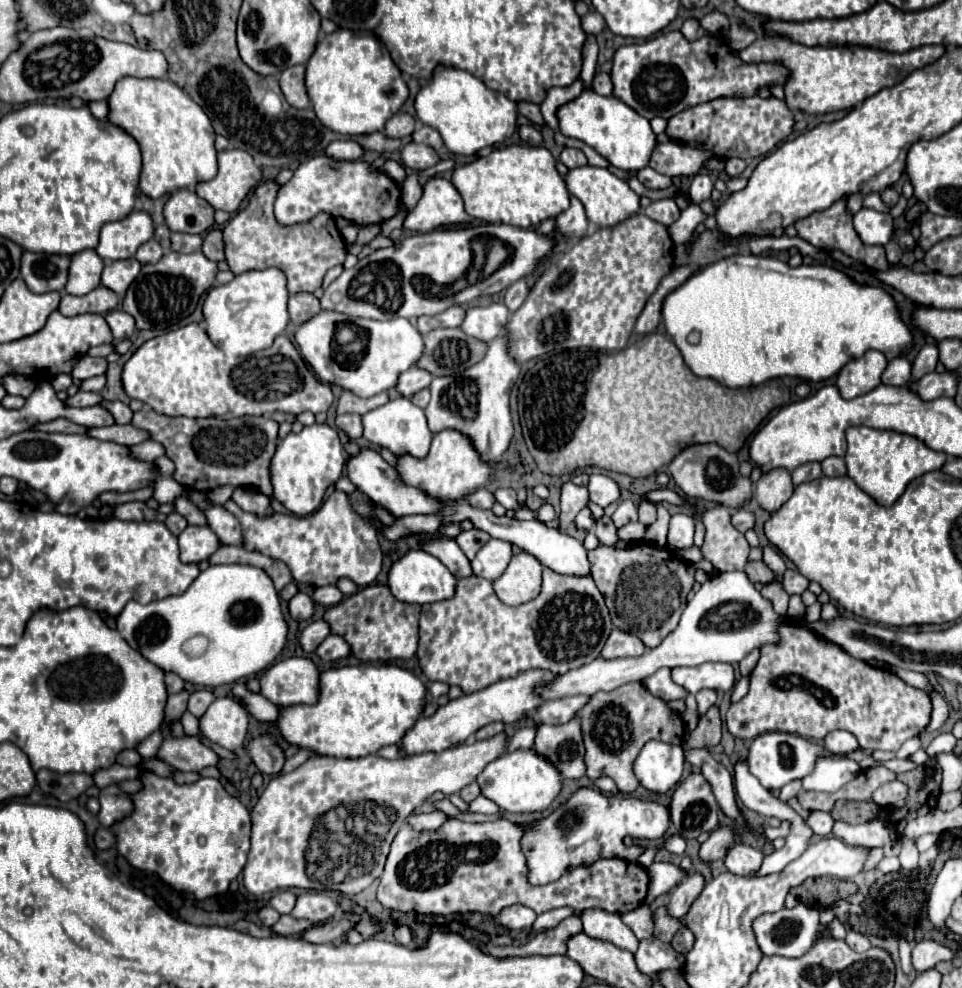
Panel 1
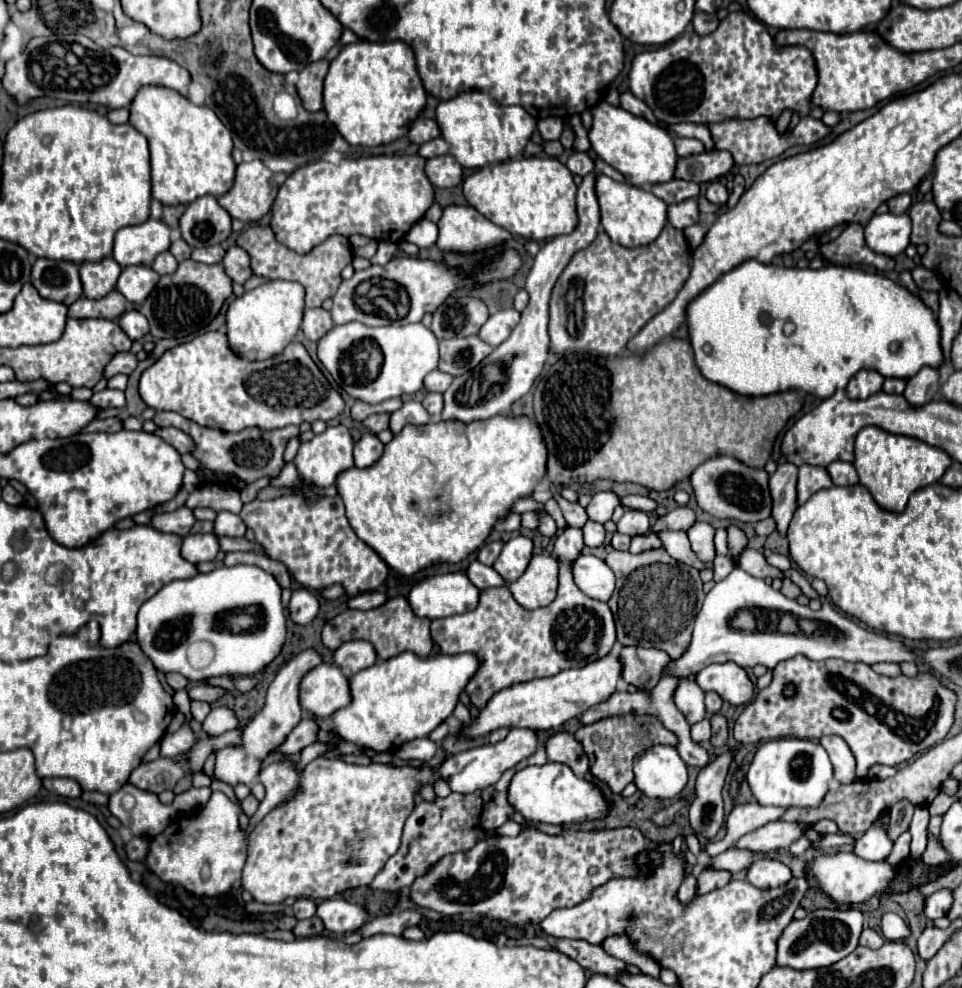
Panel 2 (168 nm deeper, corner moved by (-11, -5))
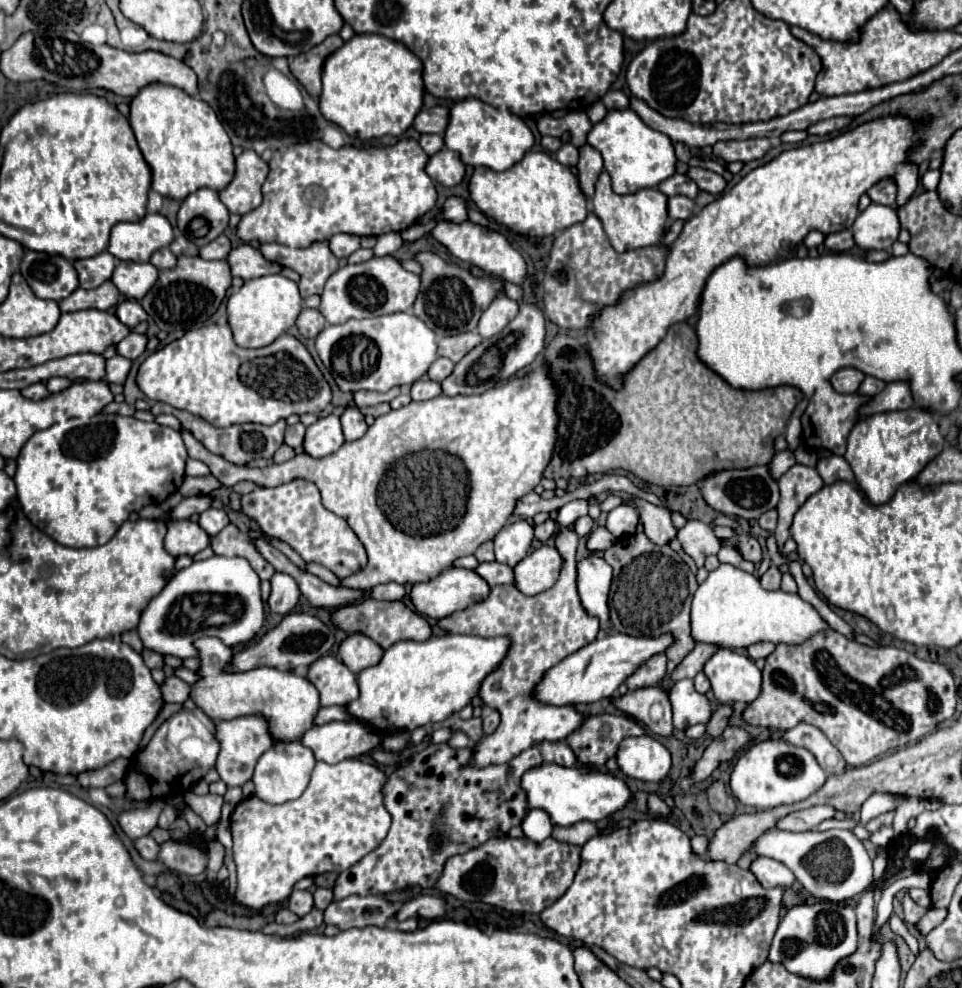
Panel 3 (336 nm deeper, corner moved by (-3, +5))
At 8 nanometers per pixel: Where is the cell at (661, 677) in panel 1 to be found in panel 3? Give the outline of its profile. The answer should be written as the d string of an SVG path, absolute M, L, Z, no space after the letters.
M682 679L674 683L670 691L670 703L672 703L676 729L686 729L688 725L696 725L696 723L708 723L712 715L706 695L694 689L692 679Z

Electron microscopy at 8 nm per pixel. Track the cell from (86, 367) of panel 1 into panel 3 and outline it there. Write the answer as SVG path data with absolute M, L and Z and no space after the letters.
M130 333L126 339L122 339L116 345L116 353L126 357L126 359L136 359L144 349L146 349L146 335L138 335L138 333Z

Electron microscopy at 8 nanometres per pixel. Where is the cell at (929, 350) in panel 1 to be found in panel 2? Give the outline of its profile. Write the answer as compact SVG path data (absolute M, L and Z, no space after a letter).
M924 367L918 371L918 375L906 381L906 389L902 395L910 407L922 407L938 397L938 389L940 389L940 371Z

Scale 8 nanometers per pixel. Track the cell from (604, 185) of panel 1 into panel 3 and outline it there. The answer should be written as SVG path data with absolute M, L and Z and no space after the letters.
M606 171L600 173L598 183L596 183L596 193L592 197L594 213L604 225L604 231L612 243L612 247L618 253L624 253L628 249L638 249L638 247L648 247L654 245L656 241L662 239L662 233L666 229L668 221L668 211L666 211L666 201L668 197L660 193L658 189L638 189L636 193L628 195L618 195L612 189L612 179Z

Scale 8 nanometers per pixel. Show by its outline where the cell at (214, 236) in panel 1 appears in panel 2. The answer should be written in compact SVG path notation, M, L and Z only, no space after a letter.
M230 247L226 251L226 257L224 257L222 265L224 265L228 277L236 283L246 283L254 275L252 269L250 269L250 257L240 247Z

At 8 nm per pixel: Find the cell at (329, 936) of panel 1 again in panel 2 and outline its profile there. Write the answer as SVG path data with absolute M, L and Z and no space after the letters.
M400 911L400 913L390 913L384 917L372 917L366 921L366 925L360 929L362 937L372 937L378 933L388 933L388 935L402 935L406 927L414 927L422 921L424 917L418 911Z

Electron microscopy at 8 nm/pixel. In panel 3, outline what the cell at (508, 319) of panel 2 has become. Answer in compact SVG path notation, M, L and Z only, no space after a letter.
M506 295L502 297L496 297L490 307L482 313L480 317L480 323L478 323L478 333L484 337L484 339L490 339L492 335L500 333L518 313L518 303L508 299Z

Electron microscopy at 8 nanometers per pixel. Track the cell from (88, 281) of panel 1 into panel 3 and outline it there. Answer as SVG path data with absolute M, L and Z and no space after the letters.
M102 251L90 259L74 261L74 267L80 277L80 287L92 289L112 277L112 271L116 267L116 257L110 255L108 251Z

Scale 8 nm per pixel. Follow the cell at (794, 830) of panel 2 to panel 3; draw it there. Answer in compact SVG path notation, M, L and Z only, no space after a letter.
M816 805L816 807L794 811L792 815L786 815L784 819L780 819L780 823L776 823L776 829L782 829L782 831L810 831L820 821L832 819L832 817L834 817L834 809L830 805Z

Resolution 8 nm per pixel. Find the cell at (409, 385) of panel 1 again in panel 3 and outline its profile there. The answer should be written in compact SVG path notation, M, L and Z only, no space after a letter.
M438 357L438 359L430 365L430 369L428 369L428 377L430 377L432 381L442 381L442 379L446 379L446 377L452 373L452 369L454 369L454 363L452 363L450 359Z

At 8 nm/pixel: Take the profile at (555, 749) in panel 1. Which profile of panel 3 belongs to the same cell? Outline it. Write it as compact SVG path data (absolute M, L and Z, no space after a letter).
M542 741L540 753L542 753L546 763L558 763L558 765L564 765L564 767L576 765L576 755L566 745L566 741Z

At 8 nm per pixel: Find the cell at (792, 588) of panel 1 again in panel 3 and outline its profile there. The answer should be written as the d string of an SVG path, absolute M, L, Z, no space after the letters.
M770 565L770 569L760 577L760 583L762 583L762 587L764 589L770 589L770 591L774 591L774 589L780 589L780 569L776 567L776 565Z

